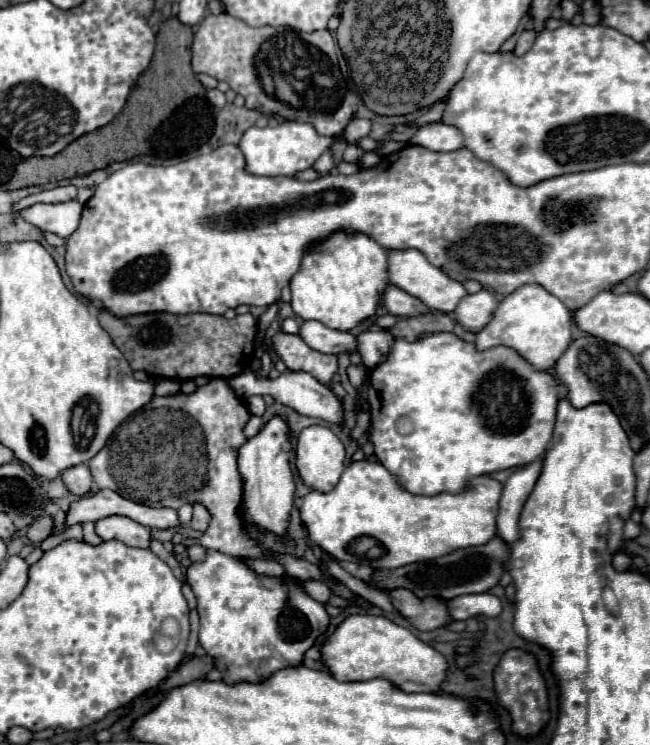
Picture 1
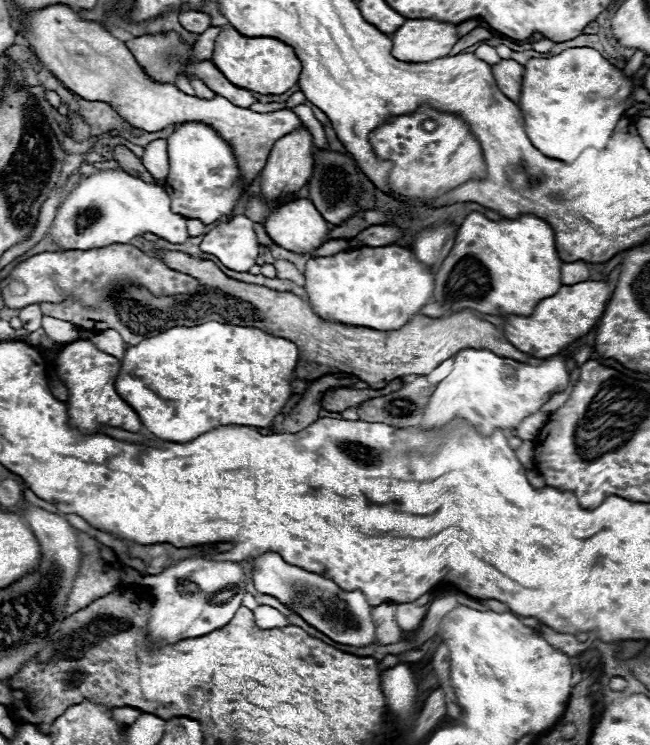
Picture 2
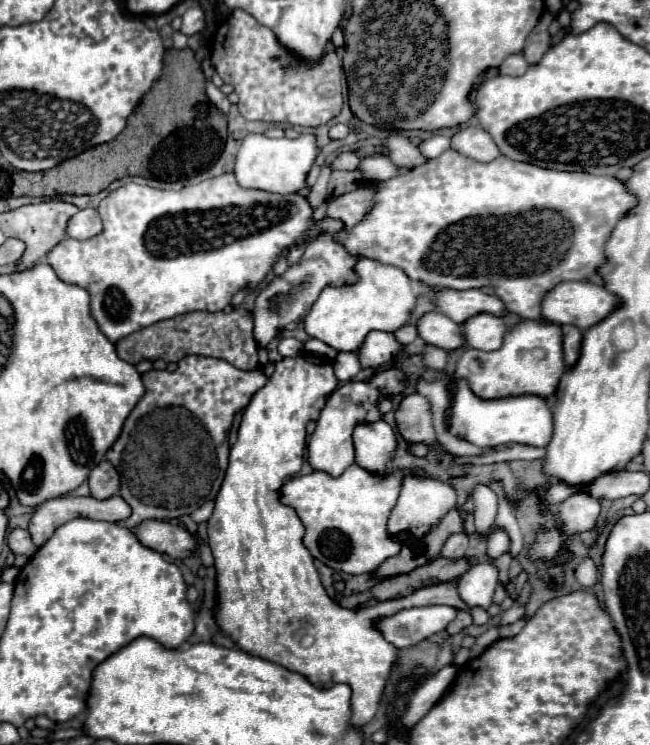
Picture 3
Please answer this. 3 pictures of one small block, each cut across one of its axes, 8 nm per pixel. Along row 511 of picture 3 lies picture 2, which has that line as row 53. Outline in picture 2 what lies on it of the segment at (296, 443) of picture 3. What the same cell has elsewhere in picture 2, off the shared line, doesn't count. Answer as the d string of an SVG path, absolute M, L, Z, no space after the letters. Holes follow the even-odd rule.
M226 28L216 38L212 62L236 86L258 94L284 94L300 76L300 60L294 50L276 38L248 38L234 28Z

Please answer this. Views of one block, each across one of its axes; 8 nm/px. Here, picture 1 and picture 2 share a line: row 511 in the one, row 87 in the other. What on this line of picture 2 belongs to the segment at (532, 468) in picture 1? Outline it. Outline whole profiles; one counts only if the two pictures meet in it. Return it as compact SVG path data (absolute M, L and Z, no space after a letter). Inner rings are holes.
M502 60L500 64L492 66L494 78L498 88L512 100L518 104L520 100L520 88L522 88L522 74L524 74L524 66L514 62L514 60Z

